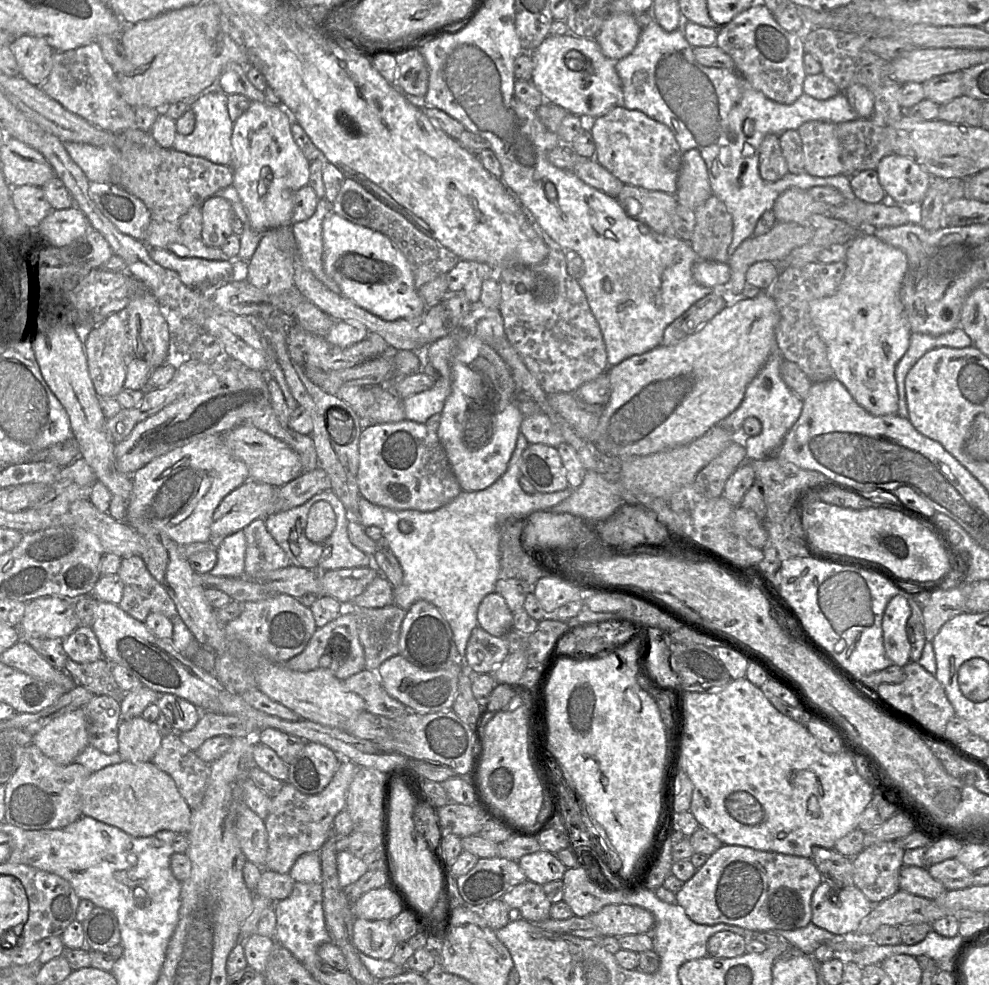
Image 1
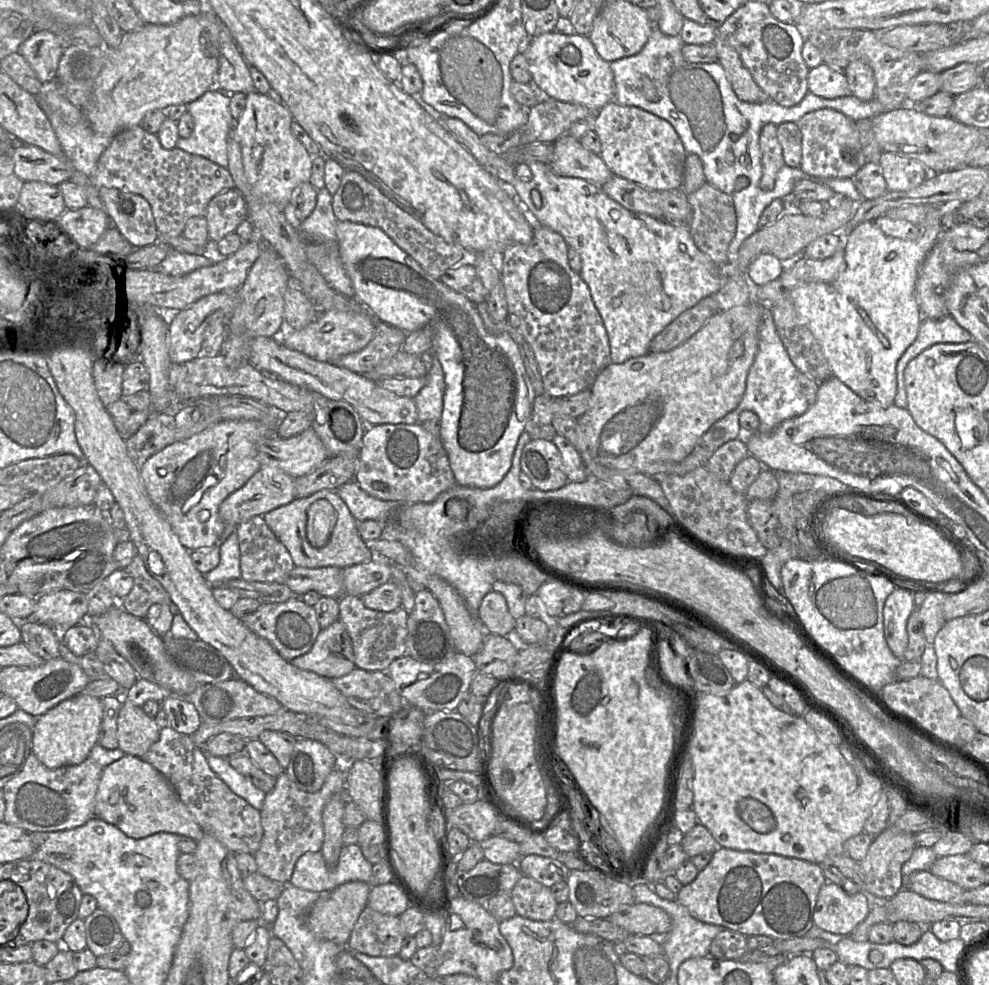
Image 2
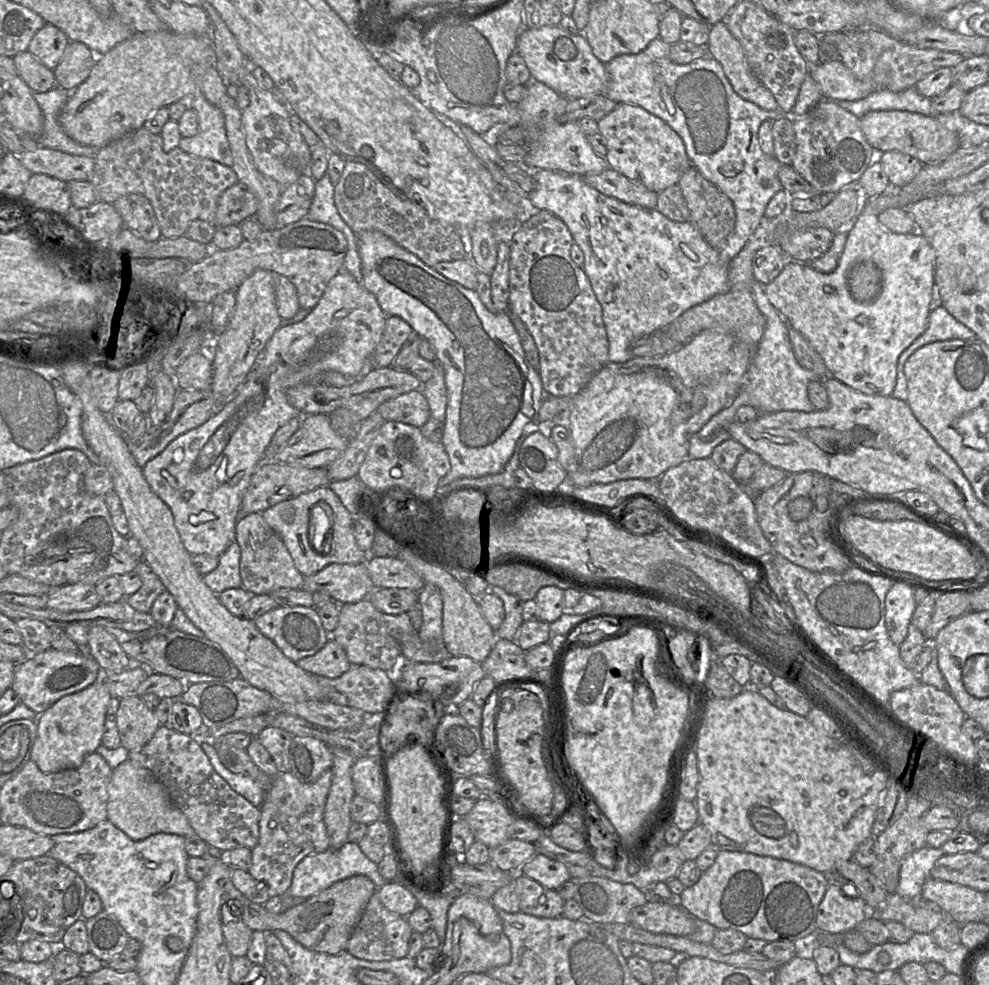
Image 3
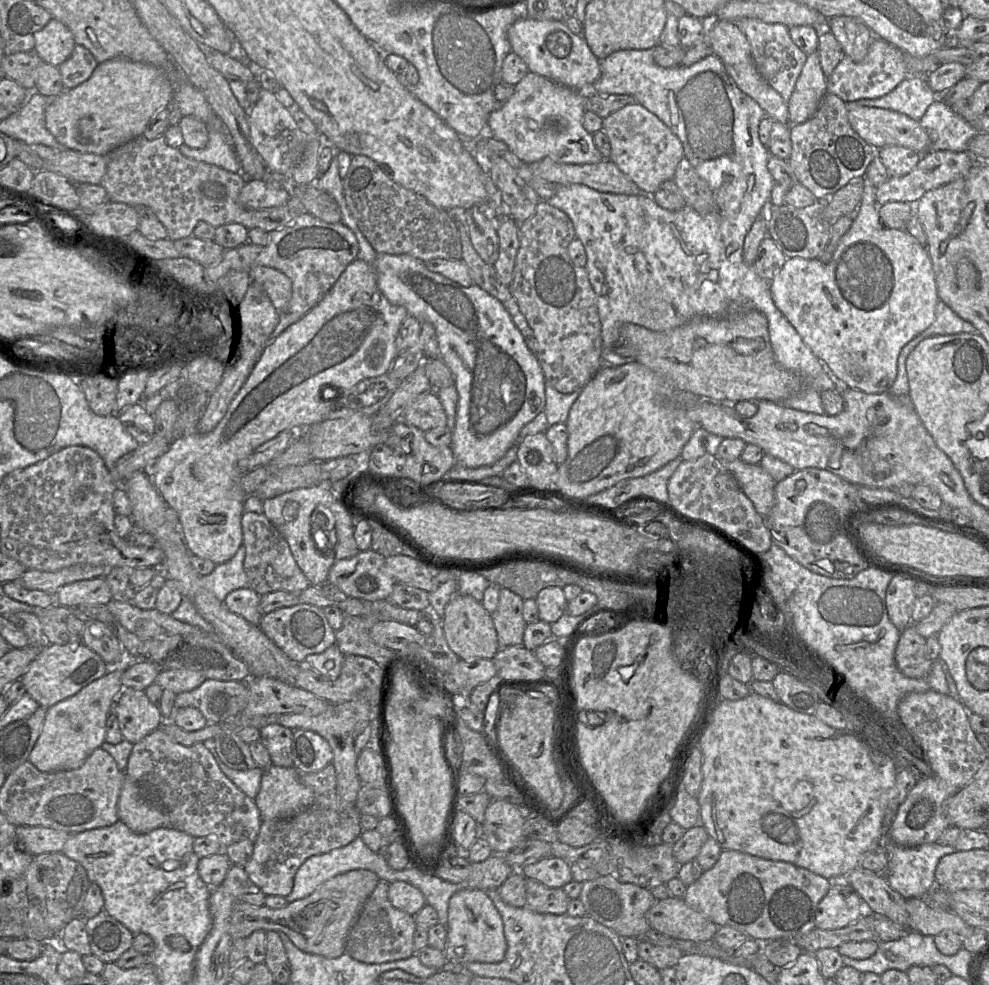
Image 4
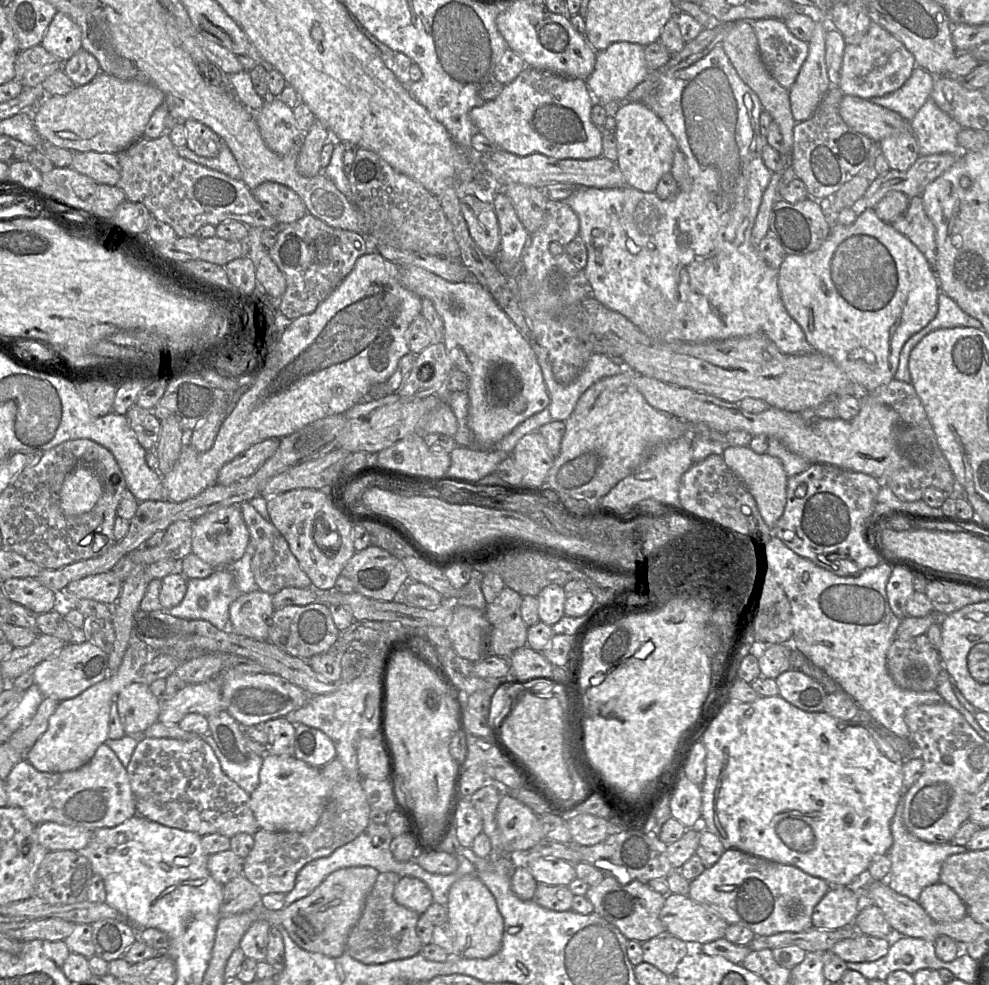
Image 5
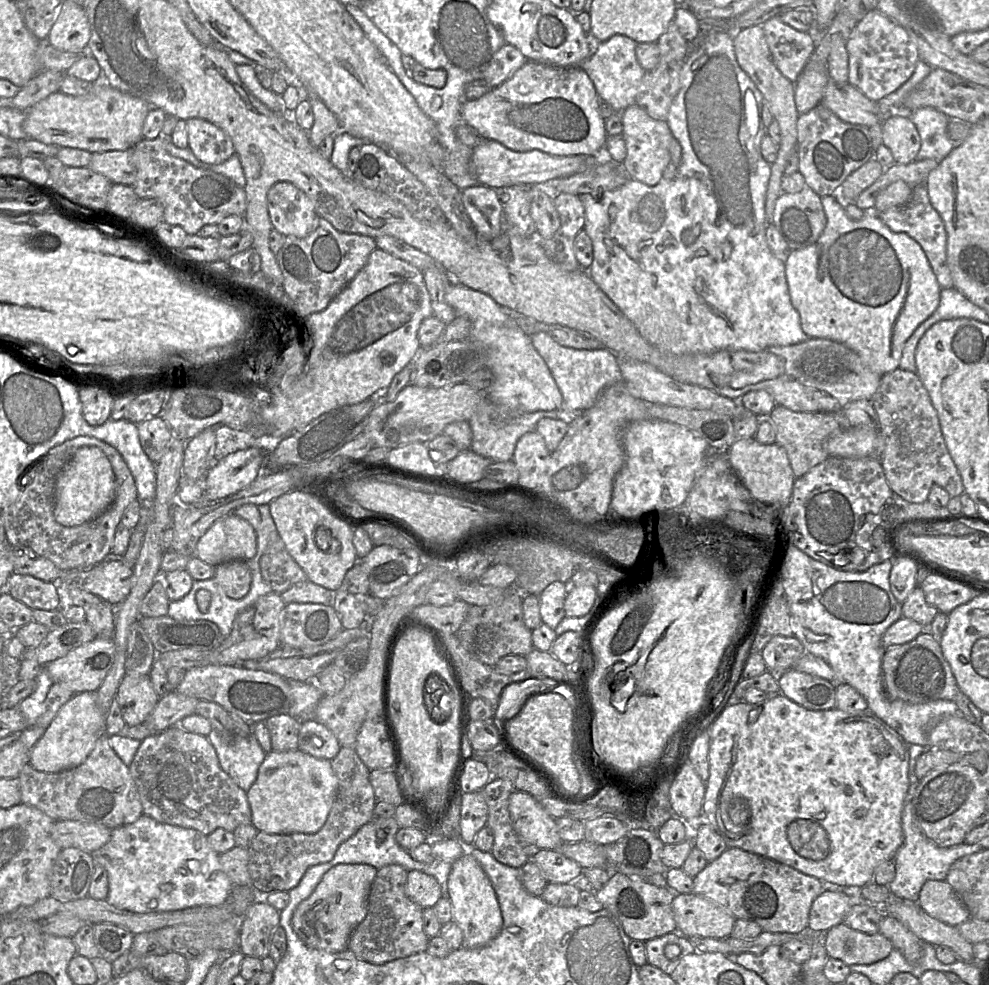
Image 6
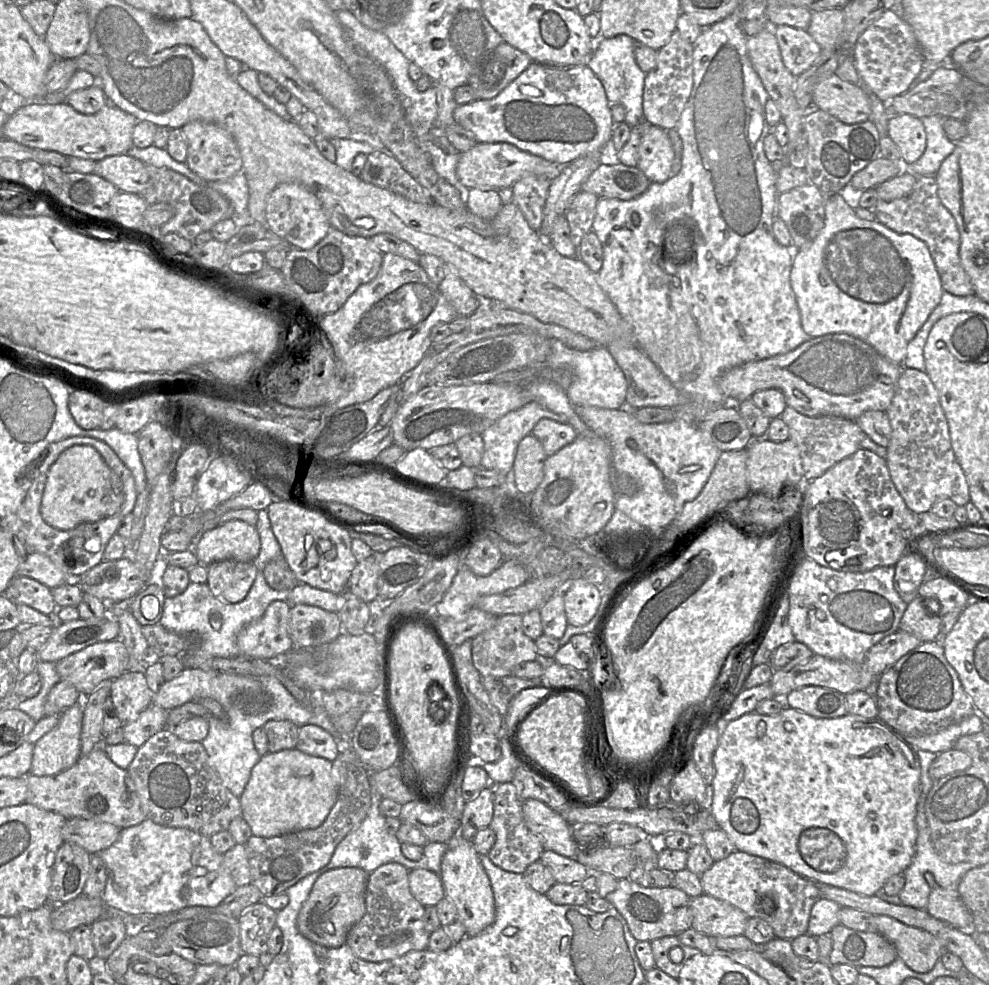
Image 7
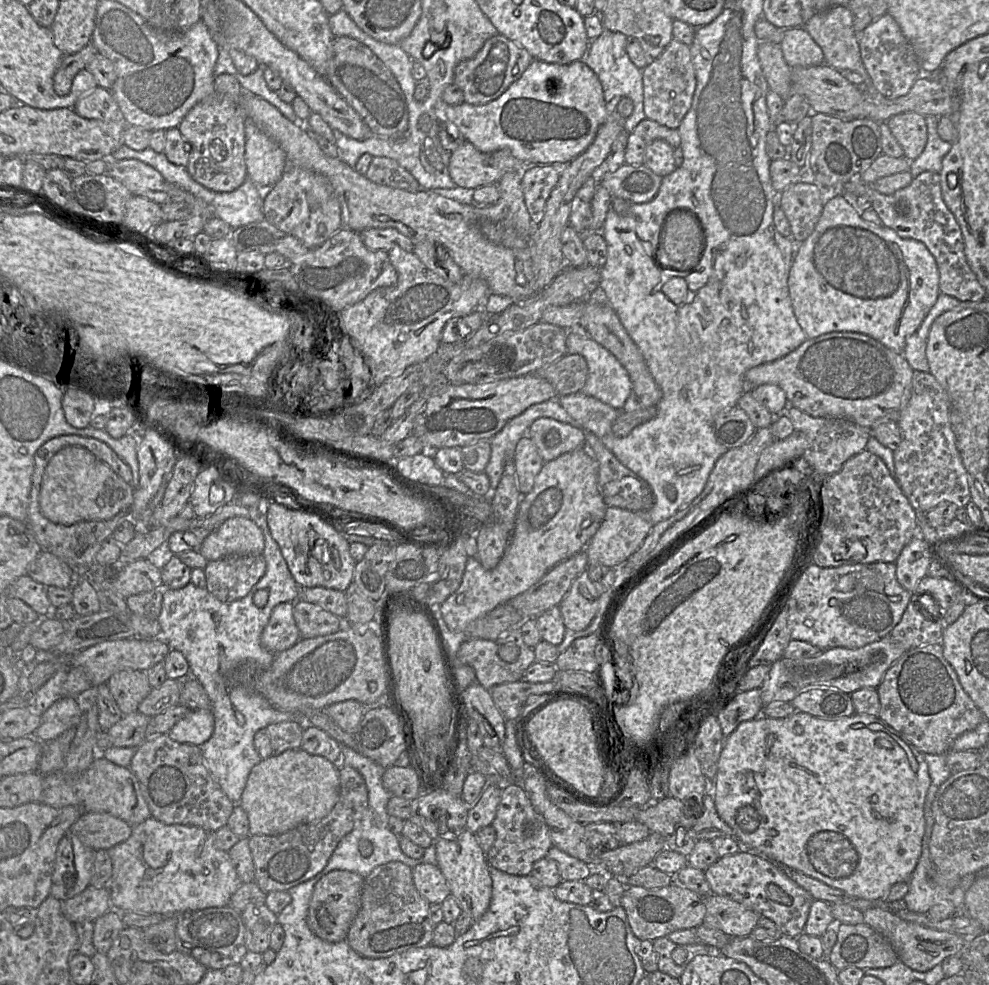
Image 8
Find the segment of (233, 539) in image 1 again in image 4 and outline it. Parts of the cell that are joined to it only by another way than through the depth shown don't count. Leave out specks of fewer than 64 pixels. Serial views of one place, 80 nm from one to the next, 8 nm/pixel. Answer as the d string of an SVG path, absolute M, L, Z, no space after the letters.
M241 545L230 560L216 565L210 574L200 576L201 585L214 593L221 602L224 602L230 592L248 588L248 580L243 567L244 558L245 547Z

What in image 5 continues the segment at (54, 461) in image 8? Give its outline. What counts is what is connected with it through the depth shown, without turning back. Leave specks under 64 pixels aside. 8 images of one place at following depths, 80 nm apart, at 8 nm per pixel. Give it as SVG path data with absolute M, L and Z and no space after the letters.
M89 465L76 466L64 479L60 507L67 516L90 511L102 494L101 481Z

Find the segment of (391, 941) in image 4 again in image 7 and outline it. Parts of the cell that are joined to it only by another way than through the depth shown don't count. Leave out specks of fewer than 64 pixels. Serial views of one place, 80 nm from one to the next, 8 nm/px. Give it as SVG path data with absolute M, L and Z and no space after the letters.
M395 862L381 865L369 874L365 891L365 914L349 931L346 944L358 958L382 962L410 951L428 948L430 934L424 927L425 906L410 892L409 870Z

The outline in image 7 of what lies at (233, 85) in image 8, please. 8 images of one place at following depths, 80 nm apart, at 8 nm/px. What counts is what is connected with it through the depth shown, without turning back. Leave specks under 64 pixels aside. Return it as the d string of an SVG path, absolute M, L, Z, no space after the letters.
M193 121L185 124L181 130L187 142L185 164L199 177L206 181L219 181L242 172L242 159L237 144L224 128L214 123Z

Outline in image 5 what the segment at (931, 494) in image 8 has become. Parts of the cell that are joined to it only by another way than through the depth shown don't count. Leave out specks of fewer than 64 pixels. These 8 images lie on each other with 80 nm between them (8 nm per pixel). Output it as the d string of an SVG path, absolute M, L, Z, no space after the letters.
M893 378L866 393L870 393L871 397L898 413L897 442L902 455L908 459L907 466L893 472L881 483L887 485L896 496L909 502L922 500L923 493L928 487L936 487L953 499L966 498L963 487L956 481L938 445L932 425L912 383Z

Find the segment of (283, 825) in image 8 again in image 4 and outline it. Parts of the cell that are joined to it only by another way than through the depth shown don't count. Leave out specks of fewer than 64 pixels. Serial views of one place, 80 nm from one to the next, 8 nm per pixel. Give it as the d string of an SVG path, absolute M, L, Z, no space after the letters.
M271 765L264 770L261 786L254 799L263 820L289 818L309 807L314 801L314 791L300 779L300 773L292 767Z

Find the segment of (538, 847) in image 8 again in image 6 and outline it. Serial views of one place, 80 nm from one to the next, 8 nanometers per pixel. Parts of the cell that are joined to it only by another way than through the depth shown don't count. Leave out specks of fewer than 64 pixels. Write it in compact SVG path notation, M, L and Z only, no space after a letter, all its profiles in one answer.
M492 777L481 792L488 807L486 826L494 835L491 853L498 862L519 869L539 849L522 842L514 831L509 813L509 798L515 790L509 780Z

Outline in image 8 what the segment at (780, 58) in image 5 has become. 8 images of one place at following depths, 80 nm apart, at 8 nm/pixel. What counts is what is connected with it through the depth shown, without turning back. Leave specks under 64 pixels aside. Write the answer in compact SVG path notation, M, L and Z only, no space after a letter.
M803 27L784 29L779 45L790 68L818 66L824 63L821 48Z

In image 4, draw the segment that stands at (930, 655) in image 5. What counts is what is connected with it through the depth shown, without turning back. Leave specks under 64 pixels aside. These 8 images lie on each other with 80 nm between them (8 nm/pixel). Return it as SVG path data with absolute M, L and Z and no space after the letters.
M910 624L901 631L895 651L898 669L909 678L925 679L932 667L926 656L926 639Z

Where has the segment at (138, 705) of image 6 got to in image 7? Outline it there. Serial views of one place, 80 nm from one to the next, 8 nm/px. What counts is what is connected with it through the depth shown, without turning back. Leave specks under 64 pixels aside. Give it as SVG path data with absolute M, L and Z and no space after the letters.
M142 671L125 672L111 684L110 698L123 724L135 720L152 704L153 696Z

